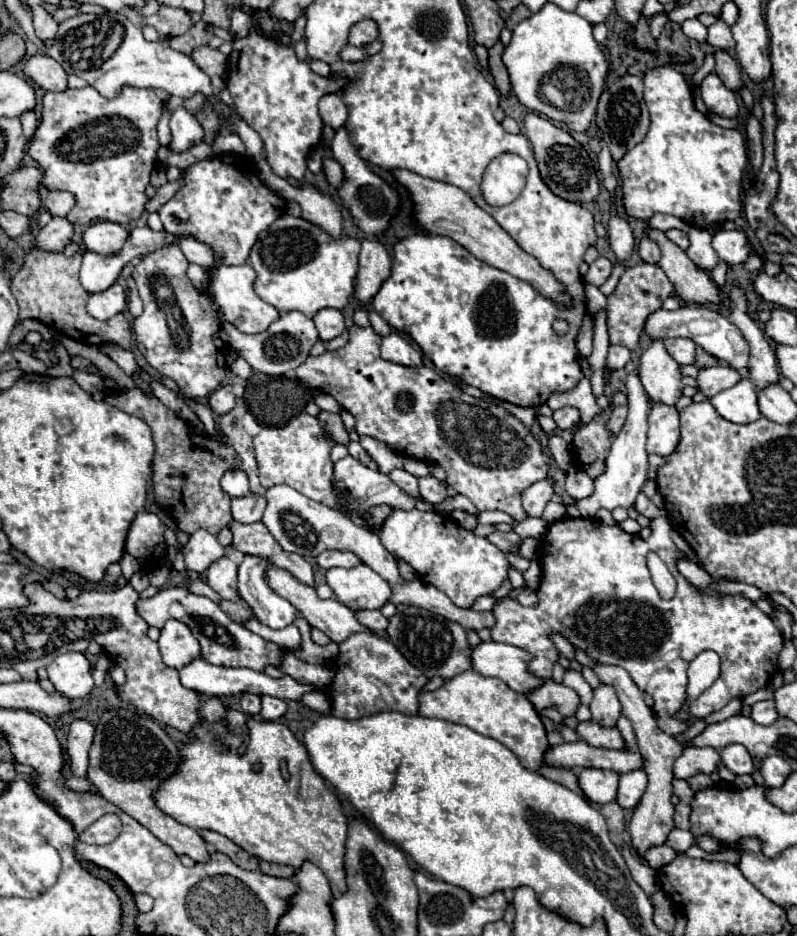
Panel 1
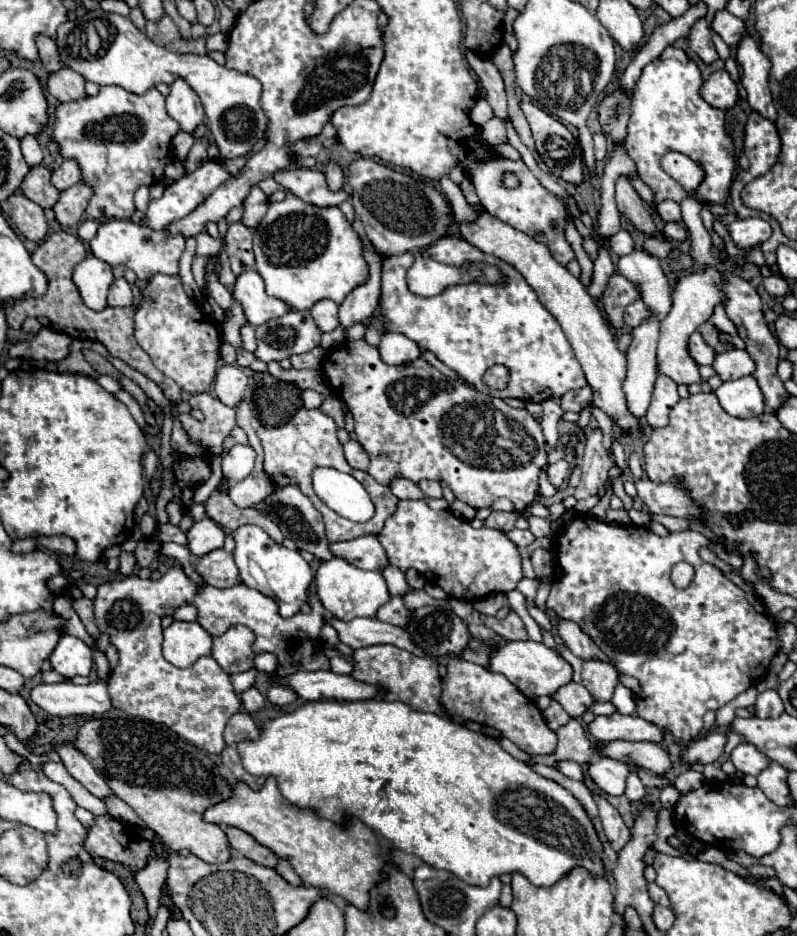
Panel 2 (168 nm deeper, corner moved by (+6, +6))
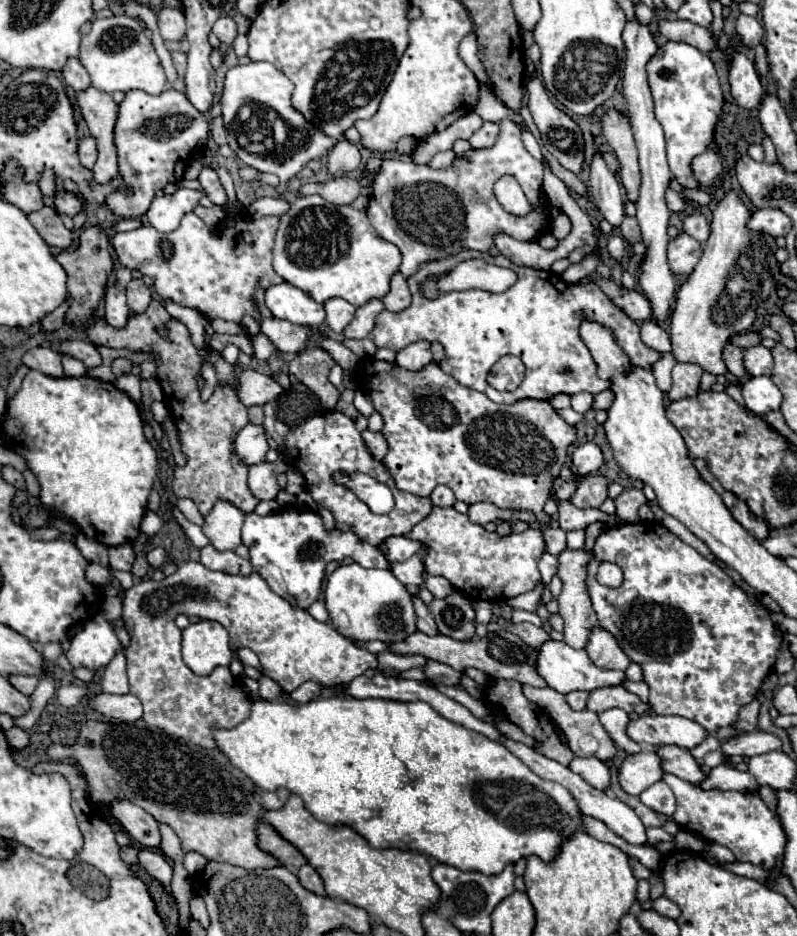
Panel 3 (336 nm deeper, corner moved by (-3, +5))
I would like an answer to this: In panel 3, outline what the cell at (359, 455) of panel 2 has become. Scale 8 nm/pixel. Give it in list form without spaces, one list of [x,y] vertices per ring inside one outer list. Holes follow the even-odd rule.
[[[364,430],[364,432],[362,432],[362,440],[366,442],[366,448],[370,450],[370,454],[372,454],[372,458],[374,458],[374,460],[378,460],[378,462],[380,462],[380,460],[386,456],[388,444],[386,444],[386,440],[382,438],[382,434],[380,434],[380,432]]]

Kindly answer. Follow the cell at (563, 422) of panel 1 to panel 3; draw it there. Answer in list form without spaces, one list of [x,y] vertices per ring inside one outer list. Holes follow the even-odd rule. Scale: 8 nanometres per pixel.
[[[612,390],[598,392],[598,394],[594,396],[594,404],[592,404],[592,408],[594,408],[594,410],[608,410],[608,406],[612,404],[612,398],[614,398],[614,392],[612,392]]]

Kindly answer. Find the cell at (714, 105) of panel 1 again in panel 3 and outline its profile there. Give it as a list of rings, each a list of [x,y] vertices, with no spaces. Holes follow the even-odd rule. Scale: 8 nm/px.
[[[736,52],[732,56],[728,80],[730,80],[732,96],[738,106],[742,106],[746,110],[758,108],[758,104],[764,96],[764,88],[762,88],[760,78],[754,70],[754,62],[750,62],[744,54]]]

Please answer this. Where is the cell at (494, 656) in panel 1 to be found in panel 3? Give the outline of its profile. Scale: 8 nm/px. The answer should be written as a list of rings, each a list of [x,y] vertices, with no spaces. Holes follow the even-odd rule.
[[[546,640],[540,650],[538,650],[538,662],[536,662],[536,670],[538,674],[546,680],[546,684],[560,692],[560,694],[570,694],[574,690],[596,690],[596,688],[604,688],[604,686],[618,686],[622,680],[626,680],[624,672],[618,670],[600,670],[592,664],[592,660],[588,658],[586,650],[574,650],[570,648],[566,642],[554,642],[554,640]]]

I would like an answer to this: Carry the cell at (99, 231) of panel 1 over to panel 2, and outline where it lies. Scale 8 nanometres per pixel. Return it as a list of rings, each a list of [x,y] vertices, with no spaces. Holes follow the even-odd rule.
[[[111,219],[99,227],[97,237],[89,243],[89,247],[95,257],[103,259],[111,267],[123,265],[133,269],[139,279],[151,279],[155,273],[175,277],[179,273],[179,257],[185,249],[185,237],[171,235],[167,231],[153,231],[147,225],[137,225],[127,219]]]

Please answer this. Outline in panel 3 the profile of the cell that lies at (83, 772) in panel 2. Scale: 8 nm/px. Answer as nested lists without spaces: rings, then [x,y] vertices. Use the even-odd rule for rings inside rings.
[[[116,798],[114,802],[110,802],[110,812],[138,844],[150,848],[160,844],[158,822],[140,806],[134,806],[134,802],[126,802],[126,798]]]

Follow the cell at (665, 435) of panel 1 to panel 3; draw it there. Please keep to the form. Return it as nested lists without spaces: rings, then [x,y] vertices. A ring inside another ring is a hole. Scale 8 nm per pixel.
[[[676,364],[672,370],[672,388],[668,392],[668,398],[682,400],[698,394],[698,384],[702,374],[704,372],[698,364]]]

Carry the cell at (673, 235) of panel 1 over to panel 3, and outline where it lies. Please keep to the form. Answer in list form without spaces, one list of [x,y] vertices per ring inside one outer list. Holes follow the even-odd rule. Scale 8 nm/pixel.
[[[690,214],[684,218],[684,232],[704,244],[710,236],[710,224],[702,214]]]

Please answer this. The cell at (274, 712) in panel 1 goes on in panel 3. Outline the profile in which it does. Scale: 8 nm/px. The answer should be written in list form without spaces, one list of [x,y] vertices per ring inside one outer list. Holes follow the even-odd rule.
[[[304,682],[300,688],[296,688],[290,694],[290,698],[296,700],[296,702],[310,702],[312,698],[316,698],[320,694],[320,690],[322,690],[320,684],[316,684],[316,682]]]

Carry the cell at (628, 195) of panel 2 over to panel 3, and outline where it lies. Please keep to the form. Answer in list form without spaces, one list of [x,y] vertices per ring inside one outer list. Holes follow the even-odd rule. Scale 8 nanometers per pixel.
[[[610,110],[602,120],[602,130],[604,136],[608,138],[608,144],[612,146],[612,152],[620,162],[618,176],[624,184],[626,200],[636,202],[640,190],[640,166],[638,166],[638,154],[636,154],[636,144],[630,124],[620,112]]]

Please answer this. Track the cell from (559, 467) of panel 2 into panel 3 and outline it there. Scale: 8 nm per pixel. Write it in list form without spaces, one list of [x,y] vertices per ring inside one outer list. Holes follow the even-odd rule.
[[[594,442],[580,444],[576,452],[572,454],[572,470],[580,476],[586,476],[590,472],[596,472],[602,464],[602,452]]]

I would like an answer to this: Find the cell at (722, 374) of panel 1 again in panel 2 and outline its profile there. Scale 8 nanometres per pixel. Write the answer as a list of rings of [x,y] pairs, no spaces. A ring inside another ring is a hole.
[[[729,349],[717,355],[713,369],[723,381],[731,381],[751,375],[755,371],[755,361],[749,357],[745,349]]]

